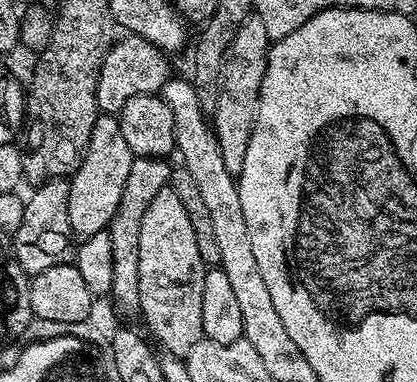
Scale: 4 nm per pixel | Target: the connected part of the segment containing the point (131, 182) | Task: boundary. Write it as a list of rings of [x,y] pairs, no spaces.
[[[135,157],[132,168],[128,170],[124,192],[120,194],[116,215],[112,215],[110,227],[106,230],[112,242],[112,287],[109,296],[114,297],[122,313],[137,314],[140,310],[140,223],[144,223],[144,215],[152,199],[156,199],[156,191],[169,186],[171,168],[171,162],[161,157]]]

